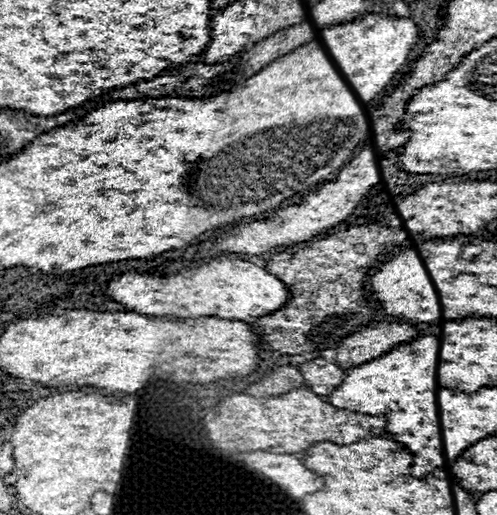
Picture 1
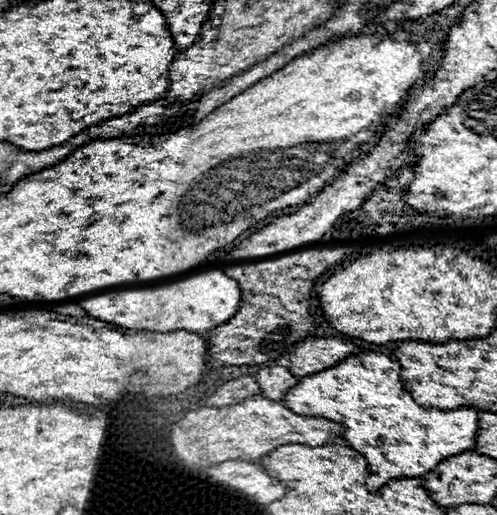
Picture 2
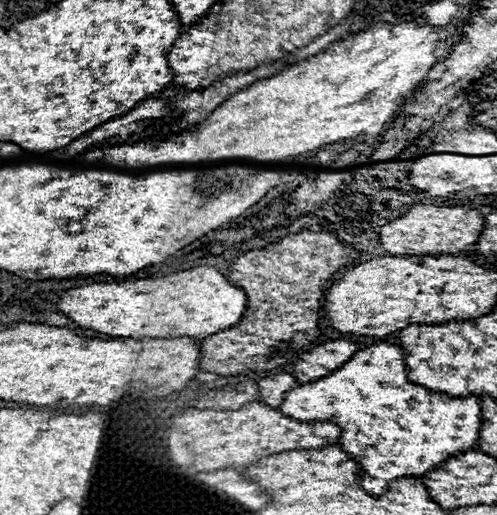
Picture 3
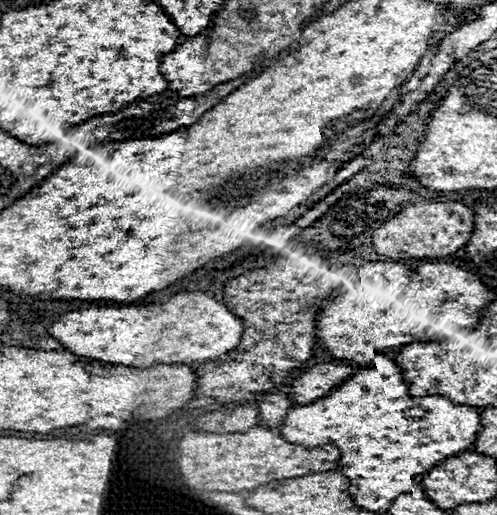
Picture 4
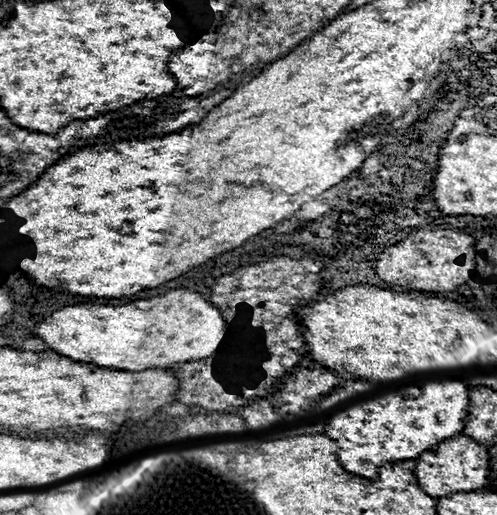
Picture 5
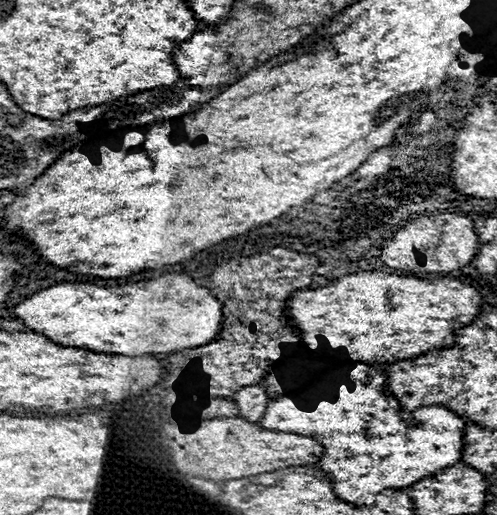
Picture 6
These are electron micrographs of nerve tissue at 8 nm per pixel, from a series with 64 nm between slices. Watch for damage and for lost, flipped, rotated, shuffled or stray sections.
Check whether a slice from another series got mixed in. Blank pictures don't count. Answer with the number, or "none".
none

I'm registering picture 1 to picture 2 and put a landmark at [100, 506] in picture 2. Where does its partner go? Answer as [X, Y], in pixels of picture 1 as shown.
[132, 487]

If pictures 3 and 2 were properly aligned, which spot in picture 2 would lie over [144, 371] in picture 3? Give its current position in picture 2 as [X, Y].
[145, 367]

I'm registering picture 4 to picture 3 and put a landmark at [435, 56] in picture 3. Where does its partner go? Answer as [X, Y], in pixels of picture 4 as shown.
[419, 42]

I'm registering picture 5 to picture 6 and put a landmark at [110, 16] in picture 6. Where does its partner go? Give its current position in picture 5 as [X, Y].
[110, 24]

